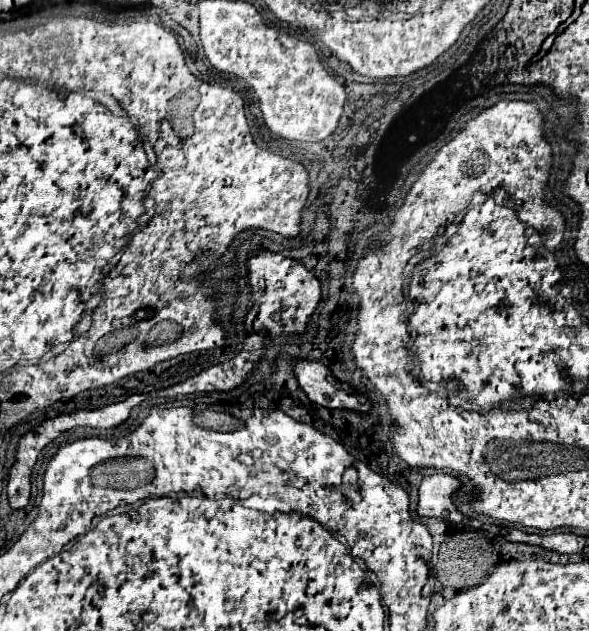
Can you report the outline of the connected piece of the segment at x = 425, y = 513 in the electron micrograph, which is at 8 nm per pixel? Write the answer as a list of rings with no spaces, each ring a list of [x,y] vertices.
[[[429,474],[421,480],[419,486],[419,504],[417,514],[421,518],[443,518],[447,512],[455,520],[453,526],[463,523],[465,516],[459,514],[453,506],[451,494],[461,486],[461,482],[449,474]]]

